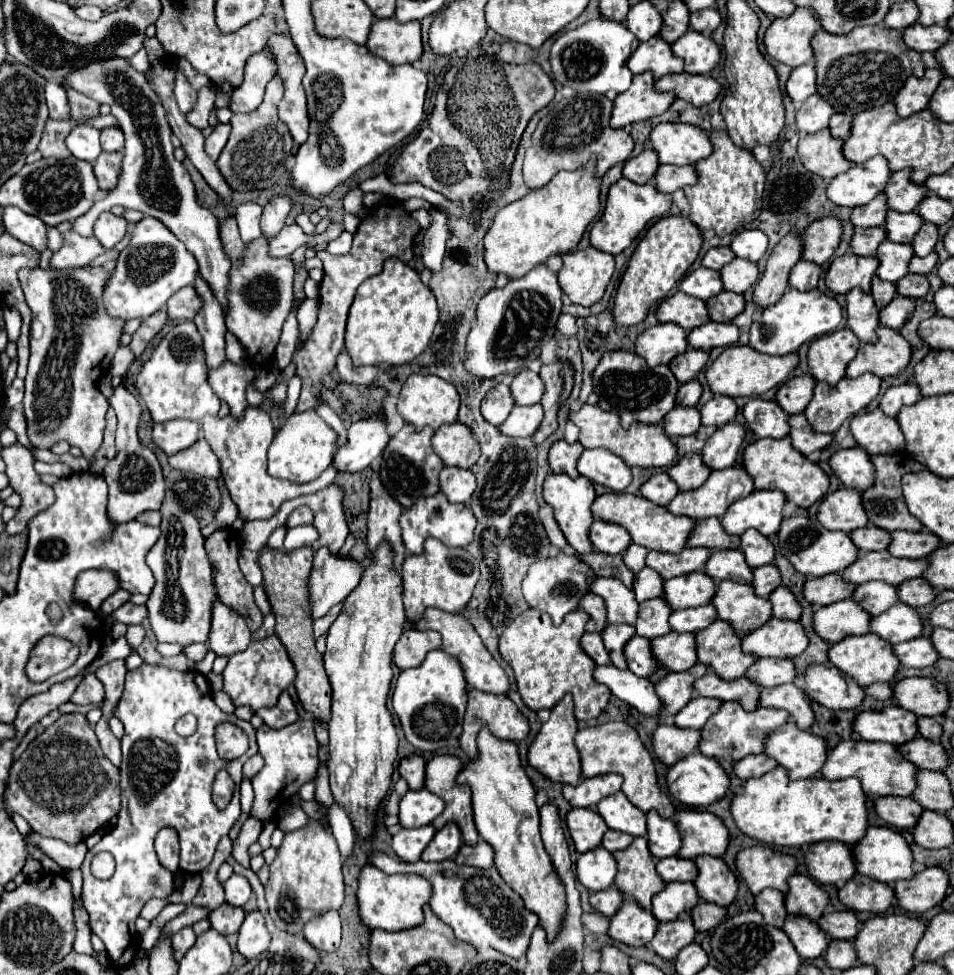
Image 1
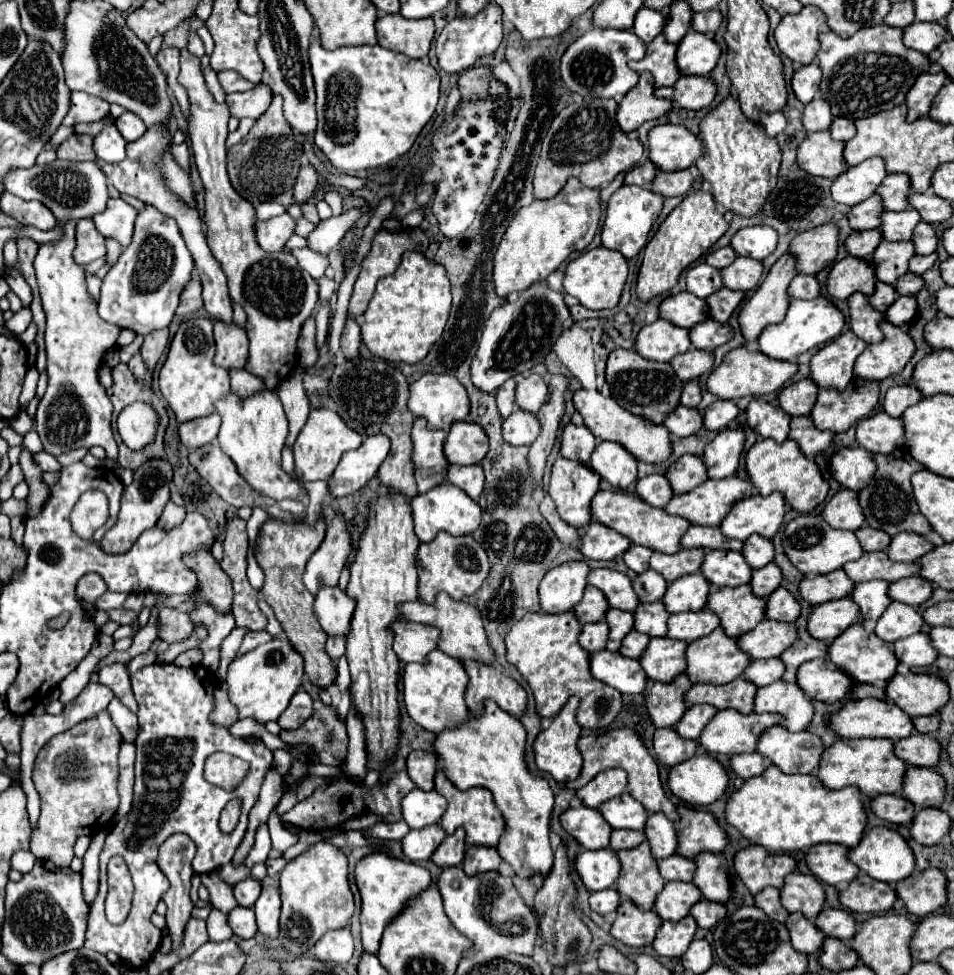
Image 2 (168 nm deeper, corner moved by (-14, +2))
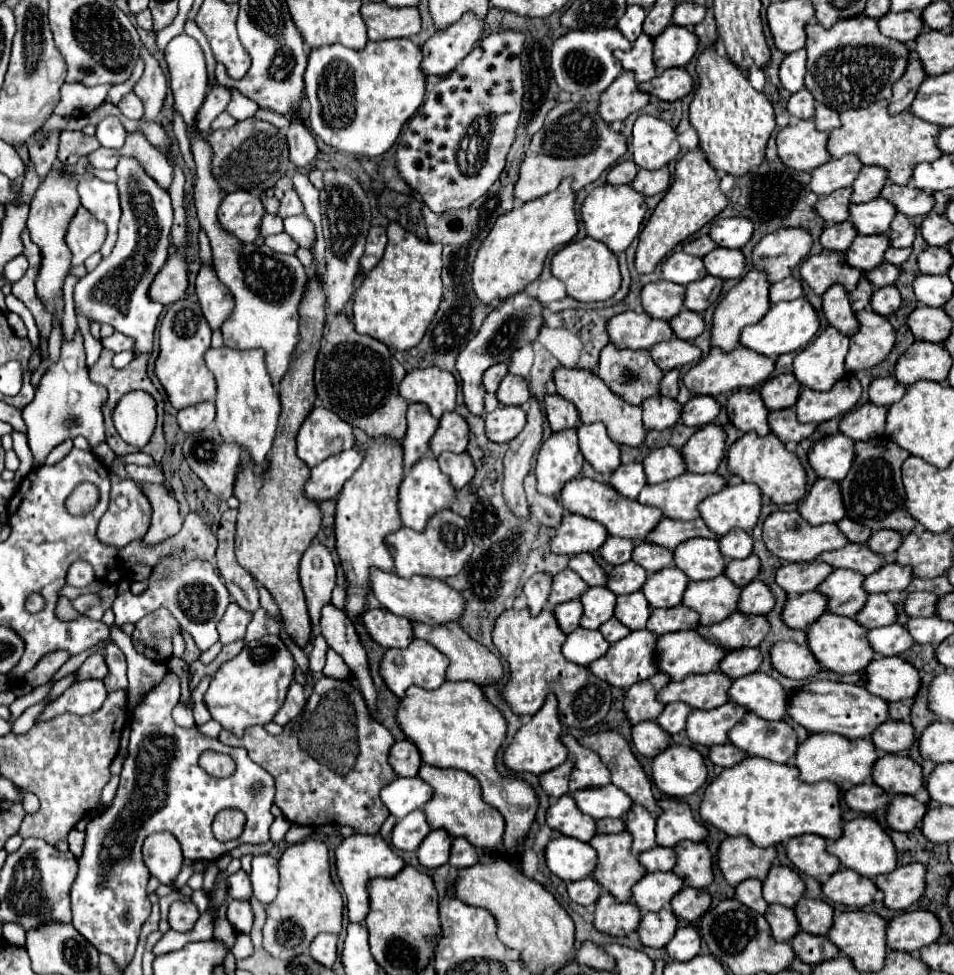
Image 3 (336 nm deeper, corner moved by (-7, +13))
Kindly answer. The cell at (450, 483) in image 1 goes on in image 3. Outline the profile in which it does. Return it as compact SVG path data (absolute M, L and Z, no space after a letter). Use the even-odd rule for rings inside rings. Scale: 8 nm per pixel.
M445 452L437 460L441 466L441 472L451 478L455 488L467 486L475 476L475 464L467 452L461 452L461 454Z

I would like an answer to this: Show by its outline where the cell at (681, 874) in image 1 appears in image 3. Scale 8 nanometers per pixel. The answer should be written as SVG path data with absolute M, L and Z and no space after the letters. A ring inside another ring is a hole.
M655 846L653 850L647 850L639 856L639 862L647 868L647 872L667 872L667 870L673 870L675 868L675 862L677 862L677 854L673 848L661 848L661 846Z

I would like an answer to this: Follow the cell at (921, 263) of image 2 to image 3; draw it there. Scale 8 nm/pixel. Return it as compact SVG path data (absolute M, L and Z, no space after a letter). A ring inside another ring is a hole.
M891 248L885 252L885 260L895 266L901 266L901 262L907 262L909 254L911 254L911 248Z

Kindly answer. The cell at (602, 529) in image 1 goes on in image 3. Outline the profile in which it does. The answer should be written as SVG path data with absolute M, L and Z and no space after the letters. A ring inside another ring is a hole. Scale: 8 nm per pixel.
M565 514L561 526L557 526L557 532L551 540L551 550L555 554L581 554L581 552L595 552L599 550L605 540L609 538L605 526L581 518L579 514Z

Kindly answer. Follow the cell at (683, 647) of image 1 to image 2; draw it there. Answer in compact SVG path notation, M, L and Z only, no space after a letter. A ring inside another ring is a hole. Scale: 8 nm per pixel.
M656 637L650 639L648 649L644 649L640 657L640 665L650 681L670 683L676 675L684 673L686 661L684 651L688 643L684 641L672 641L668 637Z

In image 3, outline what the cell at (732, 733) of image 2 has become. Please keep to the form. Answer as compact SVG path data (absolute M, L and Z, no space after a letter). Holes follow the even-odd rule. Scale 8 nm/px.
M727 702L713 710L693 710L687 718L687 732L695 744L715 746L729 742L729 730L747 714L747 708Z

